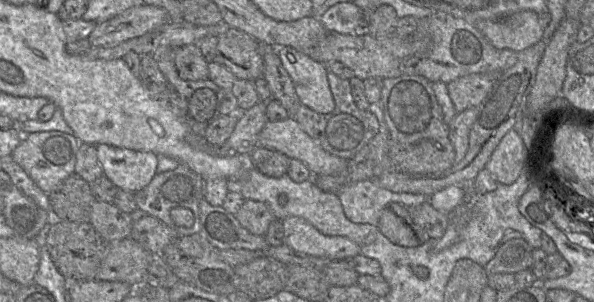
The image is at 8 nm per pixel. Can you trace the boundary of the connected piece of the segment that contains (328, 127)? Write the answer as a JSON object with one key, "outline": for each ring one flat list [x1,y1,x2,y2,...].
{"outline":[[327,71,327,79,335,103,334,110,328,114,320,114,301,104,294,119,325,151,350,160,379,133,380,125,369,110,360,110,356,106,349,80,341,79,330,71]]}

